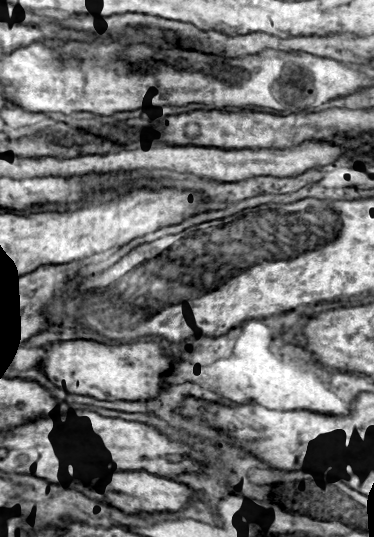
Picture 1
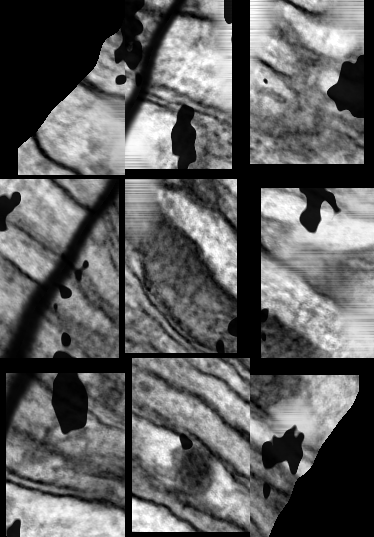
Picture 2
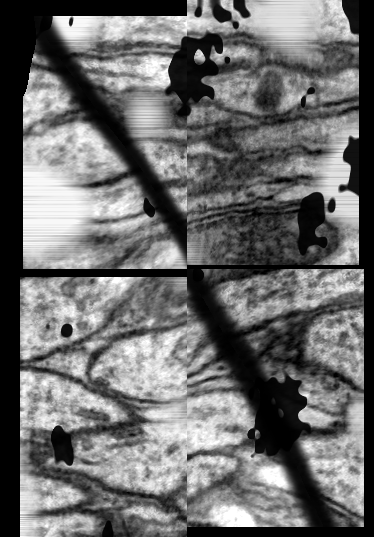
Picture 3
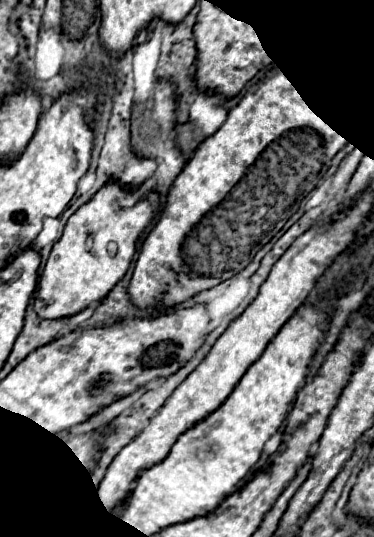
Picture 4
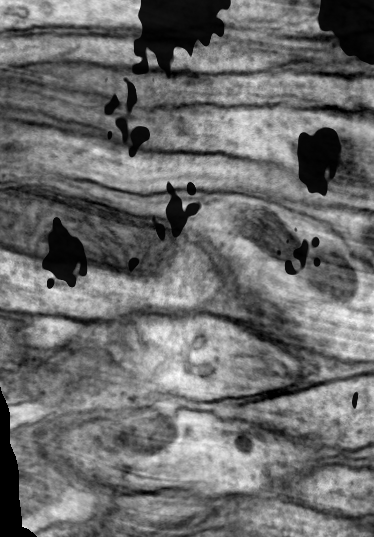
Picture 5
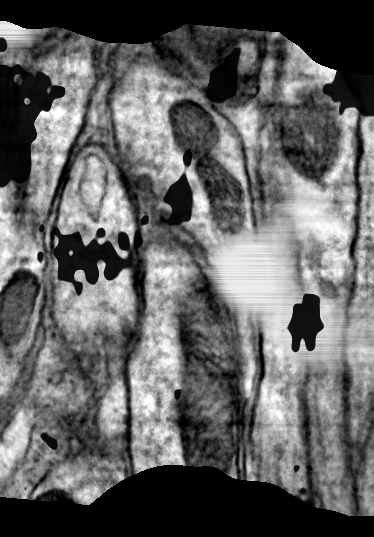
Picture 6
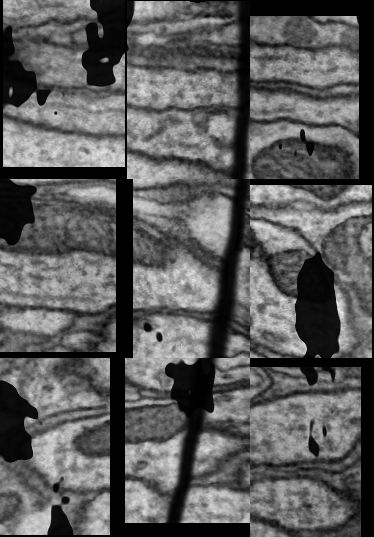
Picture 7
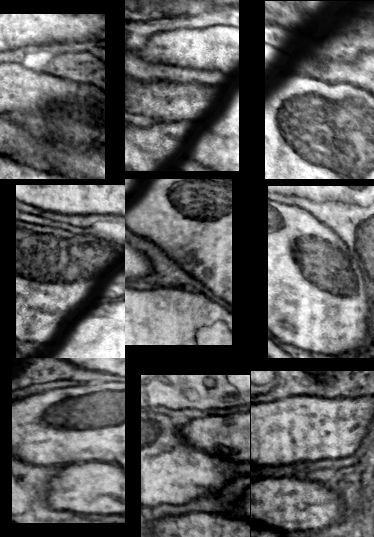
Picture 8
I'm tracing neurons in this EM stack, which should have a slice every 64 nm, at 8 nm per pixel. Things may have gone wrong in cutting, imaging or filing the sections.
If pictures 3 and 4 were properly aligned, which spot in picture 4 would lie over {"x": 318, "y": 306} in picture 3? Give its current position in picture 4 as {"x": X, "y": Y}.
{"x": 239, "y": 107}

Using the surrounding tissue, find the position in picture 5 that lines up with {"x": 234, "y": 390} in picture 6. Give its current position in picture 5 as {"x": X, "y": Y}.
{"x": 66, "y": 204}

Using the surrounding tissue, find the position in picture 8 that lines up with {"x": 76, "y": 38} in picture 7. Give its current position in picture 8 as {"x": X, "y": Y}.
{"x": 52, "y": 69}

